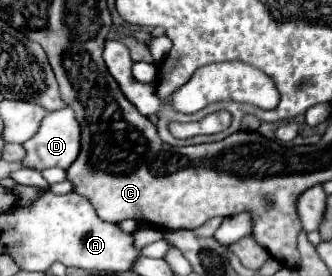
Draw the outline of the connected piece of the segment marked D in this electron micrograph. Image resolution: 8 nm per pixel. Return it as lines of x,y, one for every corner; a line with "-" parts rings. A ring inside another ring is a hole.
70,107
58,113
48,113
38,133
24,143
26,157
22,165
28,169
44,171
48,167
68,169
80,151
80,125

